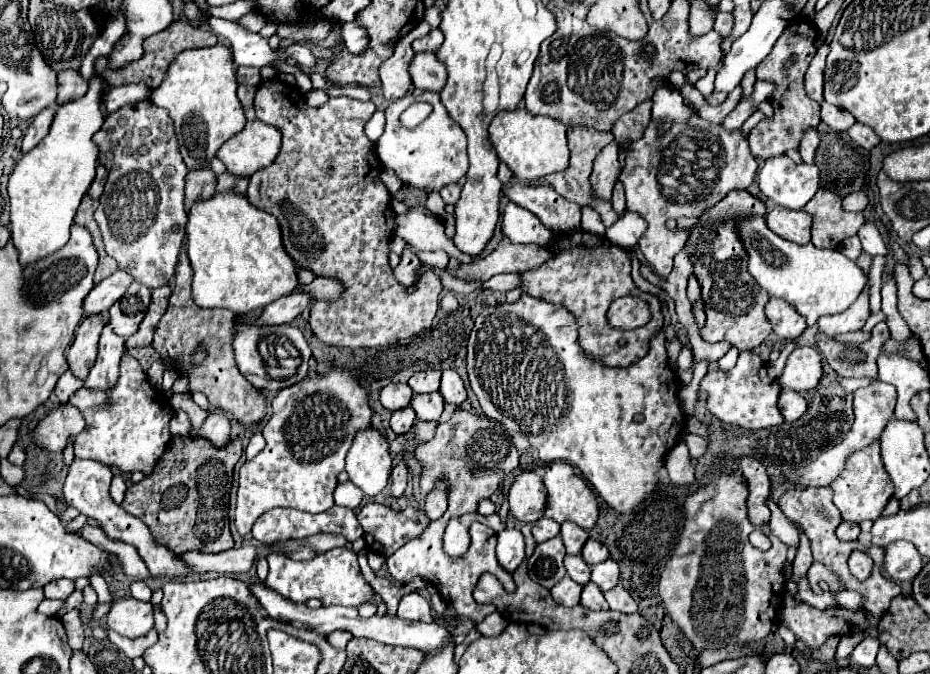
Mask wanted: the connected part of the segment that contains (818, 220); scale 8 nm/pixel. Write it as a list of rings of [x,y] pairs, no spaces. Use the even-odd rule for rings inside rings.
[[[818,189],[804,211],[814,219],[812,245],[822,249],[836,249],[846,237],[856,235],[864,223],[862,213],[844,211],[842,199],[834,191],[826,189]]]

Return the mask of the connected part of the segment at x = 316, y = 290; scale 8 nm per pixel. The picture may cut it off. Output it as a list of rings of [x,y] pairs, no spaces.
[[[316,277],[310,285],[302,287],[302,289],[294,289],[294,291],[308,291],[314,299],[336,299],[336,295],[340,295],[342,285],[336,283],[336,279],[326,279],[326,277]]]

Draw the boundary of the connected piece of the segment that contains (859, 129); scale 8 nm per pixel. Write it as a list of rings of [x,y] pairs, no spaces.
[[[854,123],[850,127],[848,135],[856,141],[856,145],[860,145],[864,149],[872,149],[872,147],[876,147],[880,143],[880,137],[868,125],[864,125],[864,123]]]

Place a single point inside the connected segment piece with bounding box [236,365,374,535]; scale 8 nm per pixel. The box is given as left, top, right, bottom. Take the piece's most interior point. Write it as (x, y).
(314, 423)

